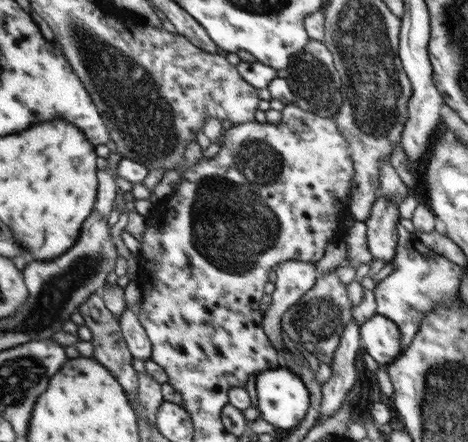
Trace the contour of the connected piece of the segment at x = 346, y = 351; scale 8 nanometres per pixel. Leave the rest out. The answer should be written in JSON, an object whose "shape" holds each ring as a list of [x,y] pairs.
{"shape":[[[352,318],[342,329],[336,351],[329,362],[331,375],[320,384],[321,409],[316,423],[331,417],[343,404],[356,380],[356,356],[361,347],[359,324]]]}

